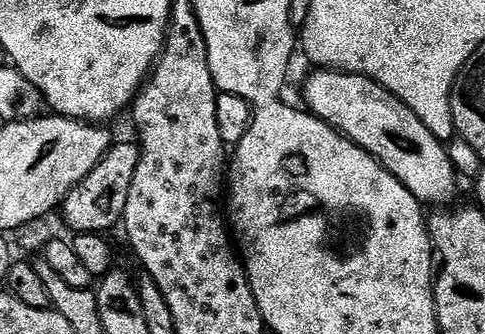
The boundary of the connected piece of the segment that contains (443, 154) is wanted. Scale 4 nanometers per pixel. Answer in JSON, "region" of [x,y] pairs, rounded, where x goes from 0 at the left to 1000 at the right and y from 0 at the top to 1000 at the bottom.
{"region":[[[662,204],[645,213],[649,222],[631,246],[623,281],[631,290],[629,326],[637,338],[649,341],[660,359],[668,359],[685,386],[703,395],[718,419],[726,419],[751,455],[759,455],[781,485],[792,506],[808,515],[849,587],[858,587],[862,602],[885,611],[889,620],[905,620],[909,611],[928,611],[938,602],[936,578],[944,569],[948,536],[936,515],[932,479],[924,479],[920,440],[905,413],[895,404],[870,368],[866,347],[849,335],[829,302],[808,275],[800,275],[779,246],[769,246],[765,234],[753,234],[746,222],[709,222],[703,210],[668,210]]]}

